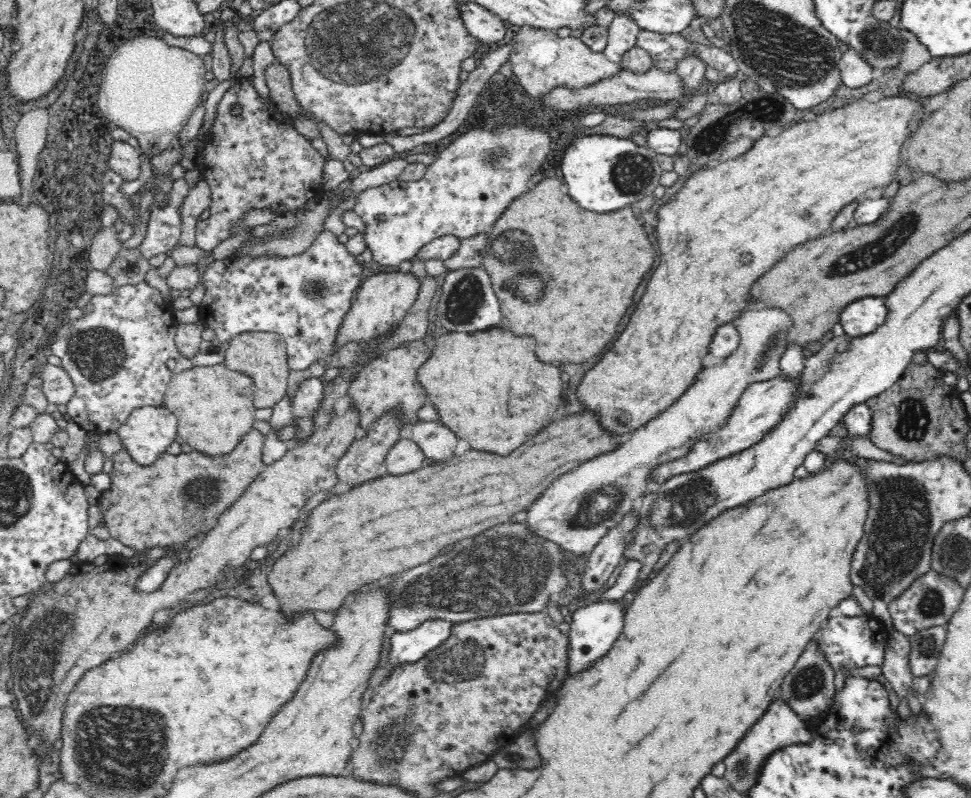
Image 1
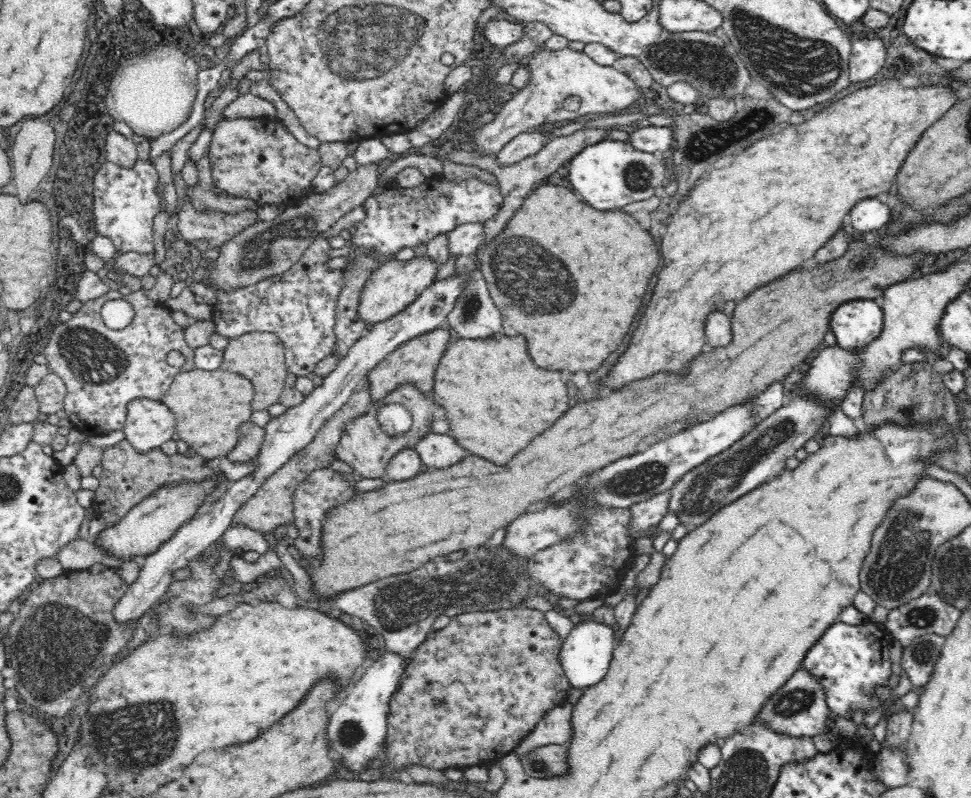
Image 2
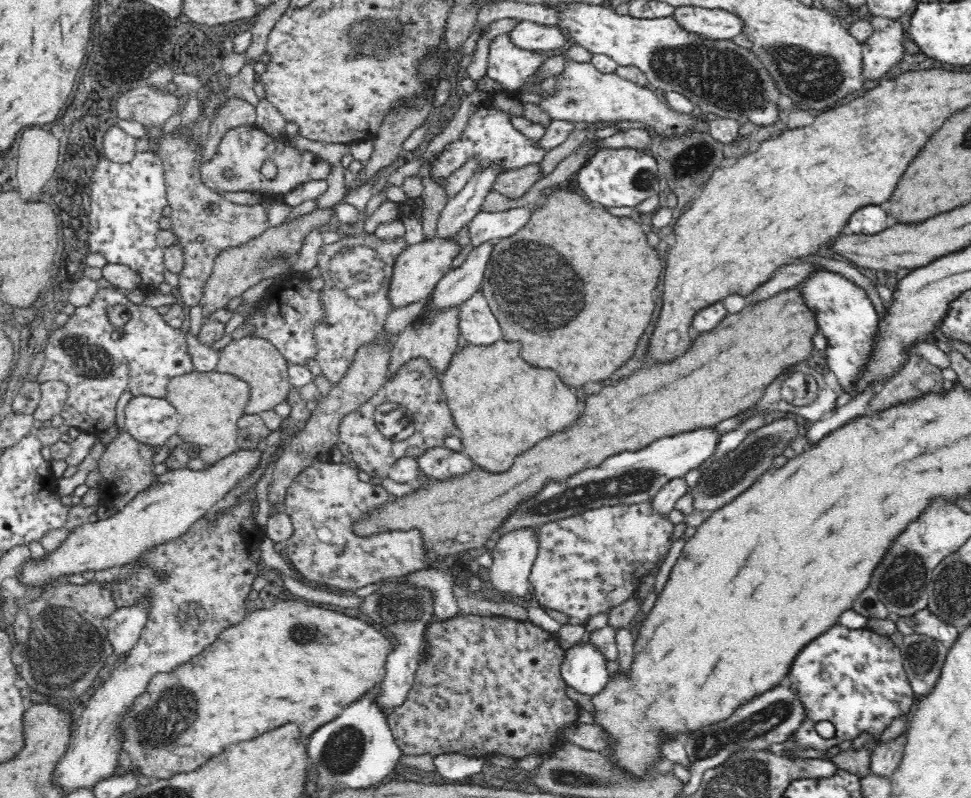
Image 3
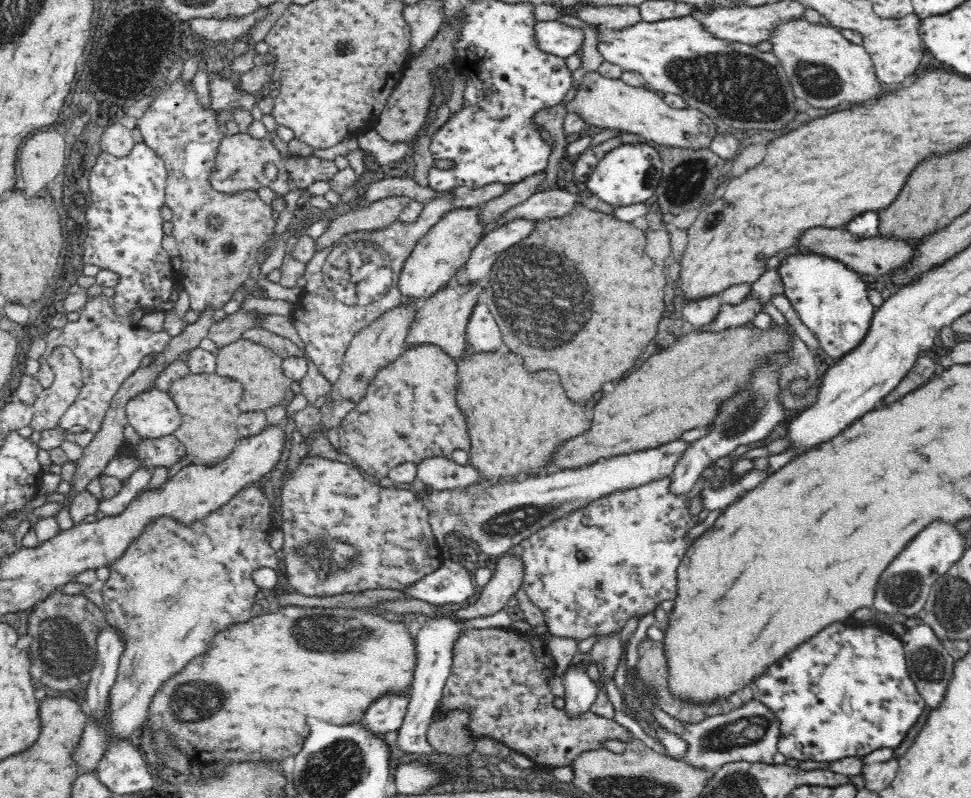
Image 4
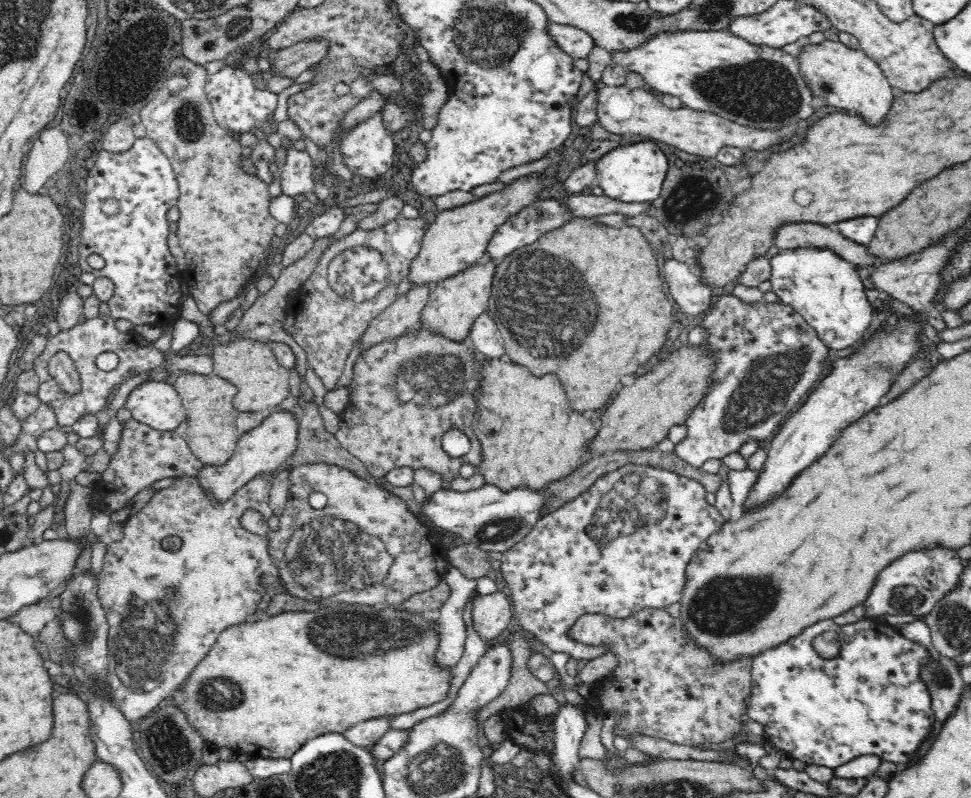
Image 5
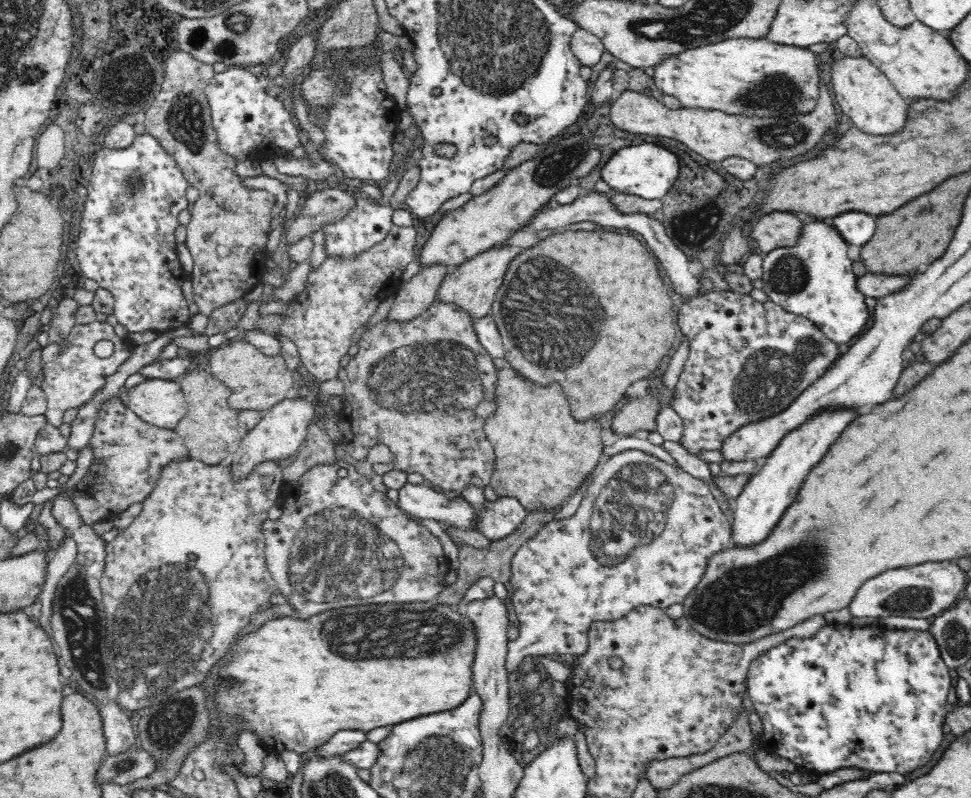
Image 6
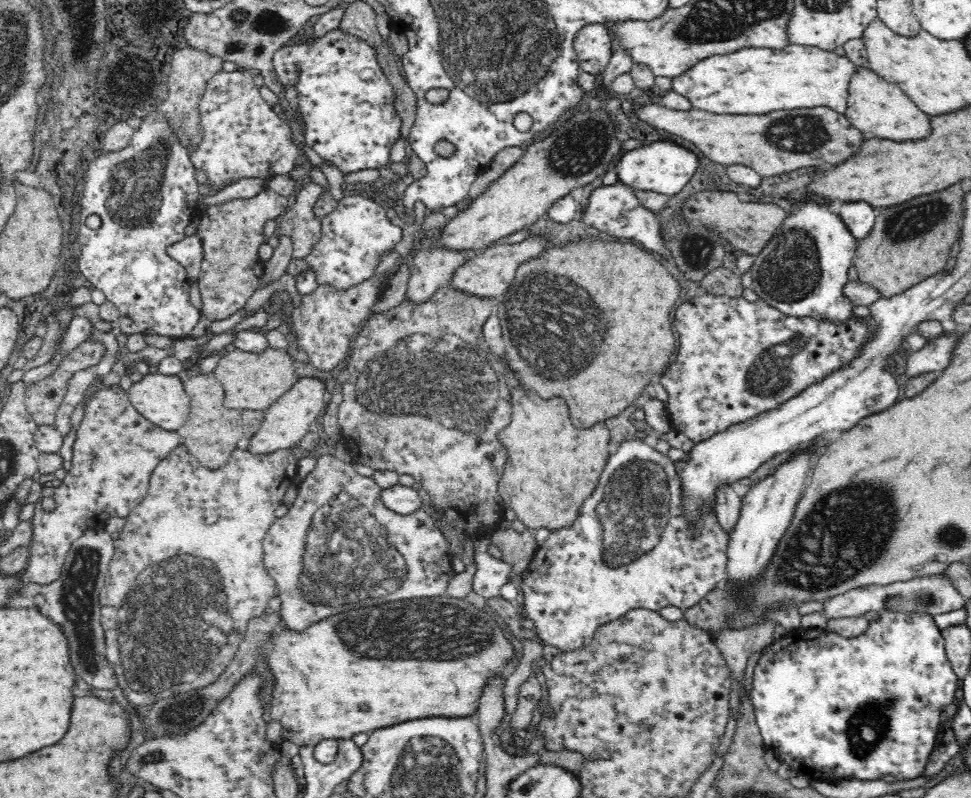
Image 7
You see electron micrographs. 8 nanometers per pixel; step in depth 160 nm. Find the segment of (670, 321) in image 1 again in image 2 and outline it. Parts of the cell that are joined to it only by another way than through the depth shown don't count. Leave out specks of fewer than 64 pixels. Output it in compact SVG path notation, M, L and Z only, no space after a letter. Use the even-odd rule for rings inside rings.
M882 80L886 82L882 84L874 84L868 88L856 90L848 96L844 96L842 100L830 102L830 106L824 112L818 112L818 116L814 116L808 122L790 126L782 132L777 132L774 136L766 138L766 140L758 140L756 144L752 144L746 148L740 155L735 155L732 164L725 168L713 169L707 172L696 185L690 188L692 192L688 194L688 198L681 202L679 206L668 217L666 224L666 232L660 238L660 250L662 250L662 258L664 258L664 266L658 270L658 280L656 286L650 294L650 304L644 308L636 330L630 336L630 342L626 346L626 350L618 356L618 360L614 362L614 366L610 368L610 372L600 380L602 388L610 388L610 390L620 390L626 384L632 384L636 380L644 380L644 378L652 378L654 374L690 374L690 364L698 359L702 354L702 348L706 346L706 320L710 314L714 312L722 312L722 304L730 301L741 301L749 292L752 292L760 285L773 281L776 277L787 273L790 269L796 268L812 260L814 252L830 238L830 234L834 232L836 226L842 224L842 218L850 212L850 208L862 200L862 198L870 198L870 196L878 196L882 192L888 192L892 186L892 180L900 168L900 164L904 162L904 156L908 156L908 148L912 148L912 144L916 144L916 140L920 138L920 132L924 132L924 128L928 128L928 124L934 124L950 106L952 106L952 96L950 96L950 88L902 88L900 84L896 84L897 80Z

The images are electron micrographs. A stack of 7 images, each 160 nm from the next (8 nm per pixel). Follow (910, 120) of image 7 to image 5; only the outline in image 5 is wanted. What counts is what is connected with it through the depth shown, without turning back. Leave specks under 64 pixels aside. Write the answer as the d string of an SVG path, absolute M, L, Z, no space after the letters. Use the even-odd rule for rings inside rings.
M825 40L818 44L804 44L795 57L797 70L804 77L812 98L824 98L830 108L868 116L868 120L880 120L890 110L892 88L881 68L862 48L853 49L839 40Z

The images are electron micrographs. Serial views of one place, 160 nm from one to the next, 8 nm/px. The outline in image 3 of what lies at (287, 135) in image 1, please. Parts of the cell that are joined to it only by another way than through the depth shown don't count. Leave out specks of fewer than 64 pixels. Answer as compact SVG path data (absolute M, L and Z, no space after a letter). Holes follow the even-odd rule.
M250 125L236 126L224 133L215 156L209 161L202 161L199 171L202 182L216 193L254 192L265 199L270 196L282 197L310 180L325 180L329 173L329 164L308 150L298 150L296 146L290 146L286 136L274 137L257 126ZM265 163L272 163L276 167L274 178L268 178L262 173Z

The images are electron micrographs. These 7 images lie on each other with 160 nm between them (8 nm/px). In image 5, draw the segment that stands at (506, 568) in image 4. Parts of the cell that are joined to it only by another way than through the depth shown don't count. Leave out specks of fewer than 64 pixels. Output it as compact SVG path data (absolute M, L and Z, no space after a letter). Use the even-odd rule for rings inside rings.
M496 590L484 596L476 596L472 604L474 631L487 646L498 644L498 636L513 618L511 602L504 592Z

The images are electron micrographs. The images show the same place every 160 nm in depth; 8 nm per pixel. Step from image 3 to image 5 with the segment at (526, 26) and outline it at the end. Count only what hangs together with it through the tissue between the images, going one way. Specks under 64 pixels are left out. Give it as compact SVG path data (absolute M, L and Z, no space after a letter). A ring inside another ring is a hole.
M548 22L545 31L561 52L573 59L588 58L595 44L588 32L576 25Z

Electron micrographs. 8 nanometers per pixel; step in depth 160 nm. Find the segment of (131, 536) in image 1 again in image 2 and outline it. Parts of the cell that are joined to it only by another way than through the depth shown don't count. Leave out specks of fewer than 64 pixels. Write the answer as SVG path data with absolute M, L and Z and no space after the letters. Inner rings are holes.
M252 421L242 424L239 428L236 446L225 454L226 460L230 460L234 464L246 464L250 460L254 462L260 454L264 438L264 428L259 427ZM121 440L104 451L102 456L102 472L99 476L99 486L95 490L93 504L91 507L96 511L103 522L109 527L118 526L124 516L132 511L132 508L141 504L144 498L148 498L164 486L180 486L184 482L193 482L193 484L202 484L206 480L215 482L213 487L207 492L204 504L198 506L198 512L210 508L214 502L218 502L230 486L230 480L222 470L212 468L206 464L207 460L200 457L188 457L181 453L173 456L167 456L160 448L153 449L146 453L137 452L137 450L126 440Z

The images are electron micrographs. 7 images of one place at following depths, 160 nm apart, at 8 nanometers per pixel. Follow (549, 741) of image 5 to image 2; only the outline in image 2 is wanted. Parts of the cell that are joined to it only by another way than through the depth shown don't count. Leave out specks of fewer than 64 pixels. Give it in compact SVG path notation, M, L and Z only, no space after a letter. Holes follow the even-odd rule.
M524 607L468 612L455 616L443 630L428 633L388 702L382 757L394 764L382 772L386 778L398 778L400 772L408 772L412 766L462 770L498 761L515 750L547 710L568 699L568 682L560 662L563 639L552 629L545 612Z

